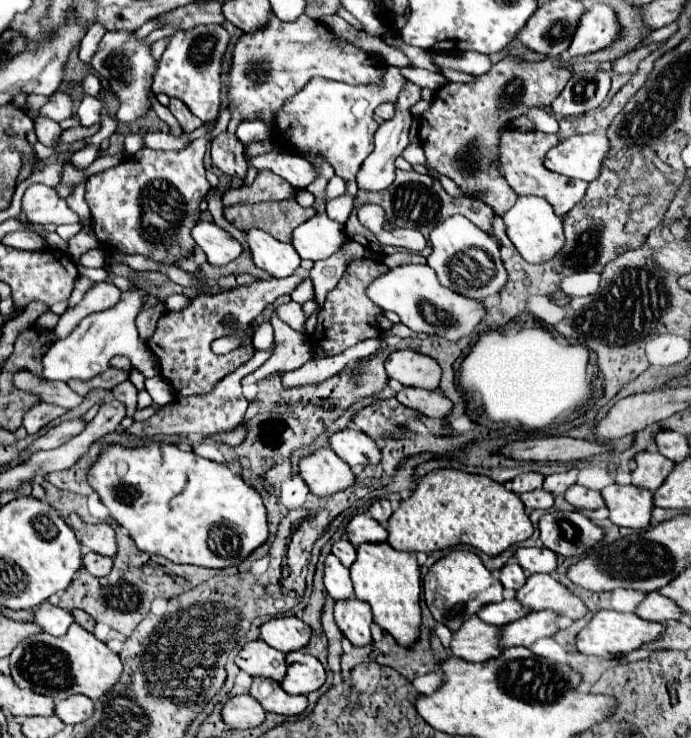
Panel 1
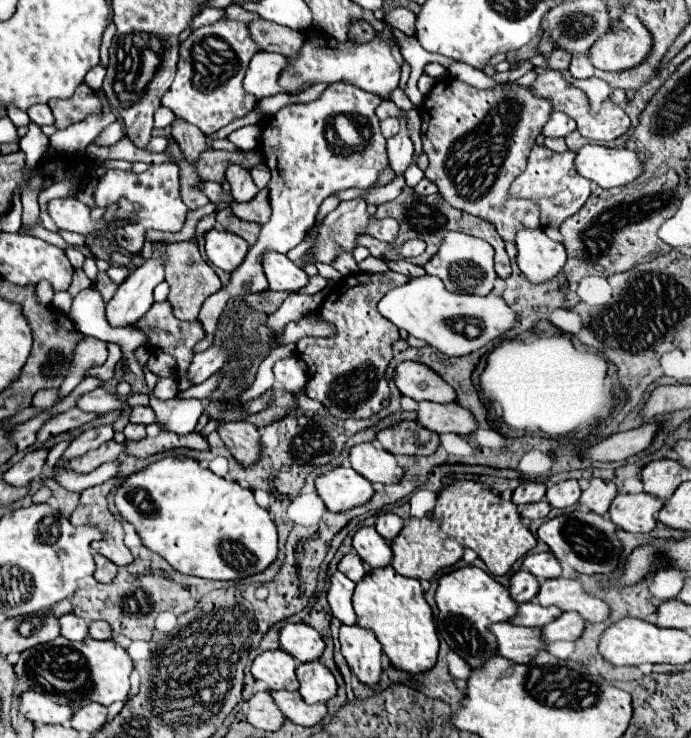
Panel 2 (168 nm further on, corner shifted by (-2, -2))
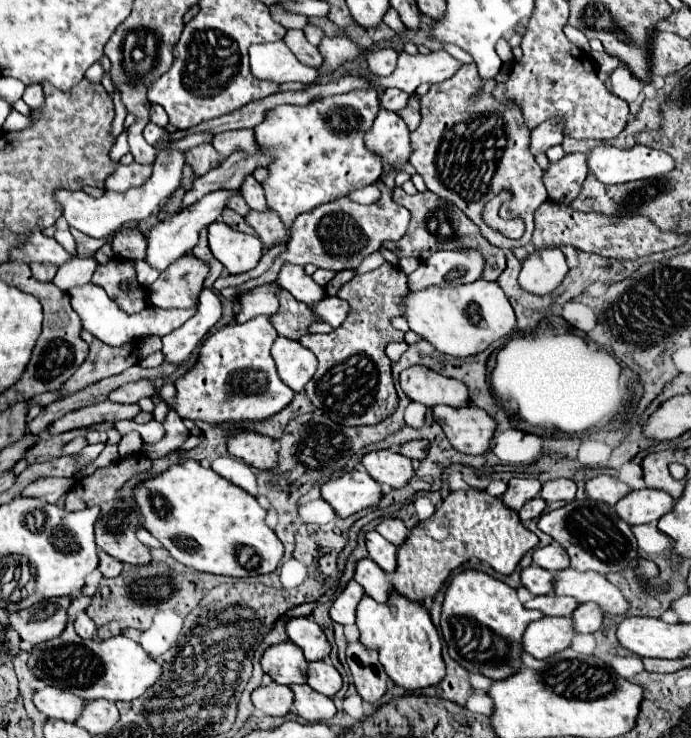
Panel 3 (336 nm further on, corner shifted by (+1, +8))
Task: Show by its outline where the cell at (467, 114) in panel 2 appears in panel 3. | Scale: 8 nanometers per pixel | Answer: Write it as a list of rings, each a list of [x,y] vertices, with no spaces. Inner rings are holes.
[[[470,63],[470,65],[462,65],[462,69],[450,81],[444,81],[444,85],[432,85],[430,91],[422,97],[422,121],[420,121],[418,129],[410,133],[412,149],[414,149],[414,157],[410,157],[410,163],[422,175],[426,187],[432,193],[442,197],[444,201],[450,201],[470,221],[474,221],[474,225],[480,229],[482,237],[488,243],[492,243],[492,245],[496,245],[500,249],[514,251],[514,249],[526,247],[530,243],[532,229],[534,229],[534,213],[548,199],[548,193],[546,193],[546,187],[542,183],[542,169],[538,167],[534,157],[530,157],[530,153],[528,153],[530,151],[528,149],[530,131],[526,129],[526,125],[522,121],[522,115],[518,113],[518,107],[514,103],[494,101],[494,97],[492,97],[494,83],[496,81],[488,81],[482,97],[476,103],[472,103],[470,97],[476,93],[476,89],[480,89],[482,79],[478,77],[476,65]],[[502,191],[512,193],[512,199],[508,199],[508,207],[510,207],[508,217],[520,217],[524,221],[524,225],[526,225],[526,231],[524,231],[522,239],[518,239],[518,241],[510,241],[510,239],[502,237],[500,233],[486,227],[484,221],[482,221],[484,205]]]

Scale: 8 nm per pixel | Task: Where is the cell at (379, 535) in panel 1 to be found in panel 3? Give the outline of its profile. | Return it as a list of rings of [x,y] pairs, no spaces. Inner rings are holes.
[[[370,531],[366,535],[366,547],[370,553],[370,559],[374,559],[386,573],[396,571],[396,551],[398,547],[386,541],[378,531]]]

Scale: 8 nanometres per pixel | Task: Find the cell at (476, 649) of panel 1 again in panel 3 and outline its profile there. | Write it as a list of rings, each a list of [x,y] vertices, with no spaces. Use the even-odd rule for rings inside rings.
[[[544,617],[526,629],[524,651],[536,659],[546,659],[568,649],[574,635],[574,621],[570,617]]]

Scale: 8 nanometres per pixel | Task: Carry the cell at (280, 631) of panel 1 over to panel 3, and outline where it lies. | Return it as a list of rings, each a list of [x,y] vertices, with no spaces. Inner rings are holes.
[[[310,617],[290,619],[286,623],[286,633],[290,641],[304,651],[306,661],[322,661],[332,651],[326,635]]]

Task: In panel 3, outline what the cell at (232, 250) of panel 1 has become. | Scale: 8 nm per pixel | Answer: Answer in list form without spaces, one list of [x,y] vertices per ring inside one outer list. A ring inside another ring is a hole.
[[[220,221],[208,227],[208,245],[230,275],[254,269],[262,257],[262,241],[256,235],[240,233]]]

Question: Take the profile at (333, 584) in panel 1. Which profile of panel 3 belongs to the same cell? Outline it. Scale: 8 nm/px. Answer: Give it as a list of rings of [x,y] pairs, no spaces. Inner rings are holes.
[[[350,581],[348,587],[338,595],[338,599],[330,607],[330,617],[332,621],[340,625],[354,625],[356,619],[356,605],[364,597],[364,589],[360,583]]]

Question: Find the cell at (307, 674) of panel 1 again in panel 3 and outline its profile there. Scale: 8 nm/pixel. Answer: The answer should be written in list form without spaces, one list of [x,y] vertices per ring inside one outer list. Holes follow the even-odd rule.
[[[318,661],[308,665],[308,685],[326,697],[334,697],[342,687],[342,677],[332,663]]]

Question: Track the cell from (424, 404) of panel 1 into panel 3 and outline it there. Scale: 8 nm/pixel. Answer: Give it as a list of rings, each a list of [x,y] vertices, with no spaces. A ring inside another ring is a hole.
[[[436,405],[434,419],[444,429],[450,445],[466,455],[482,455],[490,449],[490,441],[496,433],[496,421],[476,405],[462,409],[450,409],[448,405]]]

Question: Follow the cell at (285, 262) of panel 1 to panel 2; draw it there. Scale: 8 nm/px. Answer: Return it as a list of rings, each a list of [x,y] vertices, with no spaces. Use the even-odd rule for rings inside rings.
[[[265,251],[261,257],[261,265],[265,269],[265,277],[269,281],[271,291],[297,291],[305,287],[307,273],[295,265],[285,253]]]

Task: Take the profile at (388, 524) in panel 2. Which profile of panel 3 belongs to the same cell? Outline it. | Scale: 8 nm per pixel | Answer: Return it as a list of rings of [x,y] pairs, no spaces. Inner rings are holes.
[[[386,519],[386,521],[382,521],[378,525],[376,531],[382,537],[386,537],[390,543],[394,543],[396,547],[400,547],[406,541],[406,537],[408,537],[408,529],[404,527],[404,523],[400,519]]]

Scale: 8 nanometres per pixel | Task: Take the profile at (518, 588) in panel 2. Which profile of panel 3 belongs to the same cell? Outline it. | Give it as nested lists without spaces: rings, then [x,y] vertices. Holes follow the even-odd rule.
[[[530,565],[528,569],[522,571],[522,585],[534,595],[552,593],[552,587],[554,587],[552,579],[554,579],[554,573],[546,571],[546,569],[538,567],[538,565]]]

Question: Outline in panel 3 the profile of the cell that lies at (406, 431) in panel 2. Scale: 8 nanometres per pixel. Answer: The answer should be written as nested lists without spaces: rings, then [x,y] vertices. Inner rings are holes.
[[[420,439],[420,441],[410,441],[410,443],[404,443],[400,447],[400,453],[406,455],[408,459],[418,459],[422,461],[426,455],[428,455],[428,447],[430,443],[426,439]]]

